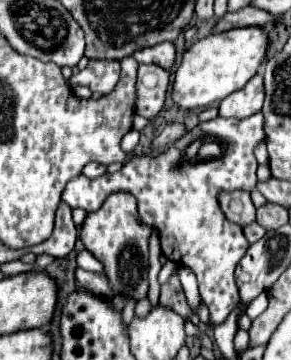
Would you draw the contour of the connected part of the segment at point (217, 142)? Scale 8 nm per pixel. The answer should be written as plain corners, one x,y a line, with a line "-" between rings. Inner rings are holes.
254,113
252,117
246,117
246,119
216,117
212,121
198,123
184,137
180,137
170,149
166,149
164,153
160,153
156,157
154,155
132,157
128,163
124,163
124,167
118,173
106,173
106,175
96,177
96,179
88,179
86,175
74,177
70,183
66,183
66,189
62,191
62,201
66,205
70,205
72,209
80,207
86,213
92,213
104,203
104,199
110,193
116,193
116,191
132,193
138,199
138,211
140,211
142,221
146,225
158,227
160,247
162,247
162,253
166,255
166,259
170,259
178,265
186,265
194,271
194,275
198,279
200,297
210,309
210,323
220,325
226,321
226,317
236,309
236,305
240,301
238,287
234,283
234,269
236,269
238,261
246,255
246,249
250,247
250,243
246,241
242,229
236,223
230,223
226,219
226,215
220,209
218,195
220,195
220,191
236,191
236,189
254,191
256,189
258,161
256,161
254,149
262,141
264,141
264,117
262,117
262,113
-
192,145
198,147
196,153
188,153
188,149

